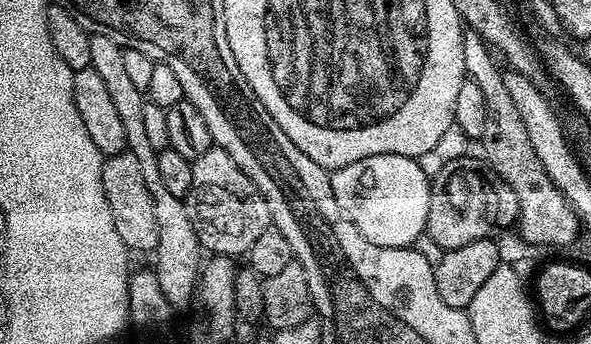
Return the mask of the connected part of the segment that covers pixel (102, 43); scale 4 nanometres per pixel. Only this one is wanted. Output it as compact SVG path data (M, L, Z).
M90 35L91 61L89 66L103 77L103 85L107 85L107 93L111 93L111 105L115 105L115 113L119 113L119 121L123 121L123 133L125 145L139 161L139 173L151 193L151 201L155 205L155 225L159 229L159 241L155 258L155 270L159 277L159 287L163 289L163 297L167 297L170 308L185 307L189 302L194 302L199 291L199 280L203 266L203 248L199 237L195 233L195 225L191 225L191 217L185 208L184 199L173 196L163 185L159 177L159 165L157 164L157 152L151 149L147 133L143 126L143 105L146 96L135 84L129 80L123 66L123 53L121 47L111 37L102 35Z

